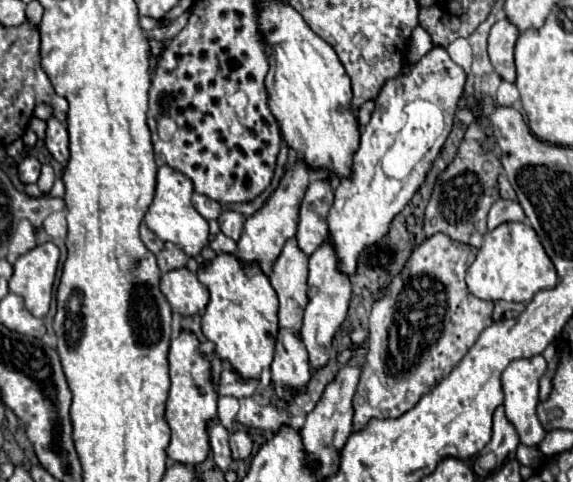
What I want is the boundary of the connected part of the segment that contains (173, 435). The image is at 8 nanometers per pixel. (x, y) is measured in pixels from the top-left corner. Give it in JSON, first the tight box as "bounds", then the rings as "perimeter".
{"bounds":[164,330,216,466],"perimeter":[[[180,330],[170,342],[168,350],[168,368],[170,368],[170,394],[166,400],[164,418],[170,426],[170,444],[166,454],[182,464],[196,466],[206,460],[210,452],[206,424],[216,420],[216,384],[212,382],[212,364],[200,352],[200,340],[188,330]]]}

